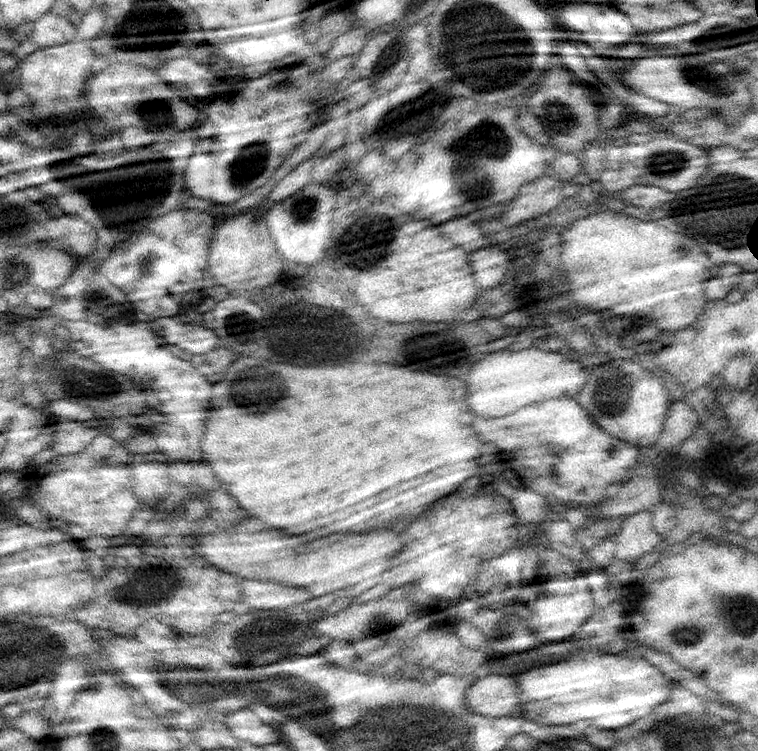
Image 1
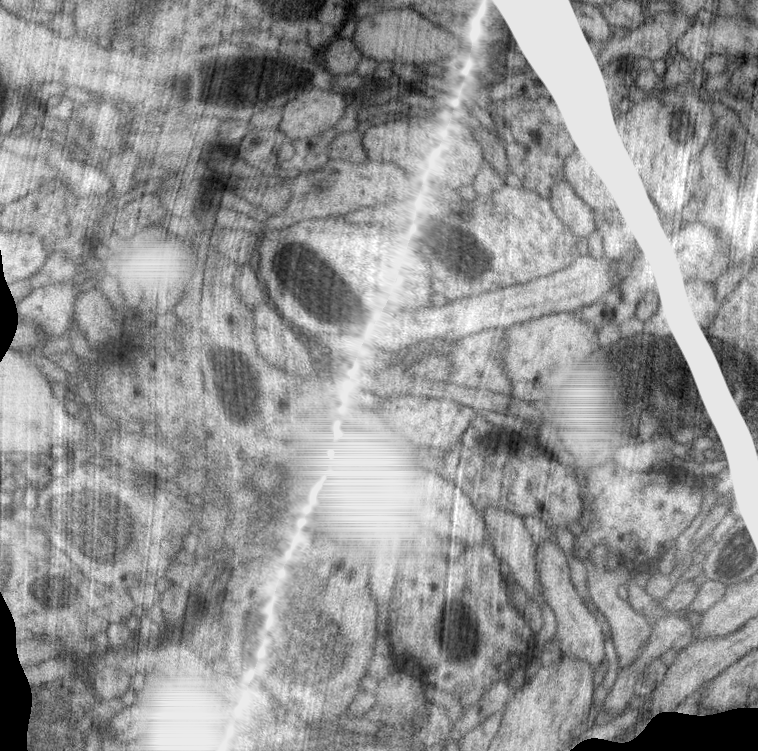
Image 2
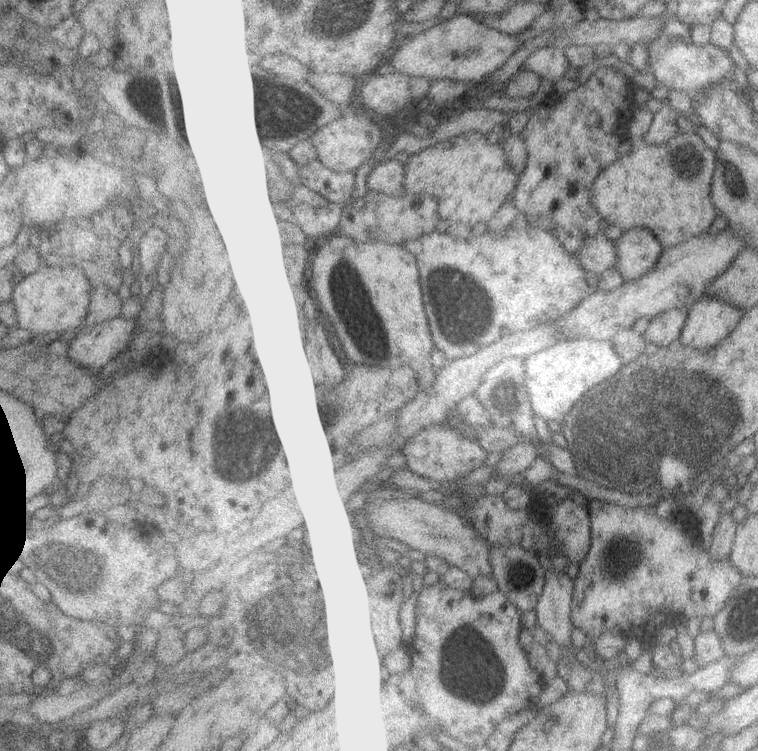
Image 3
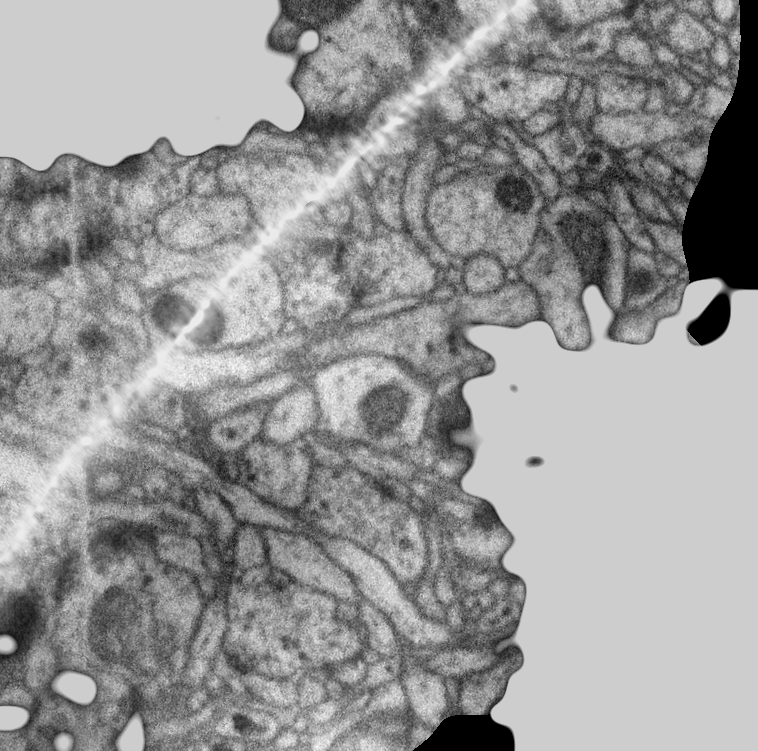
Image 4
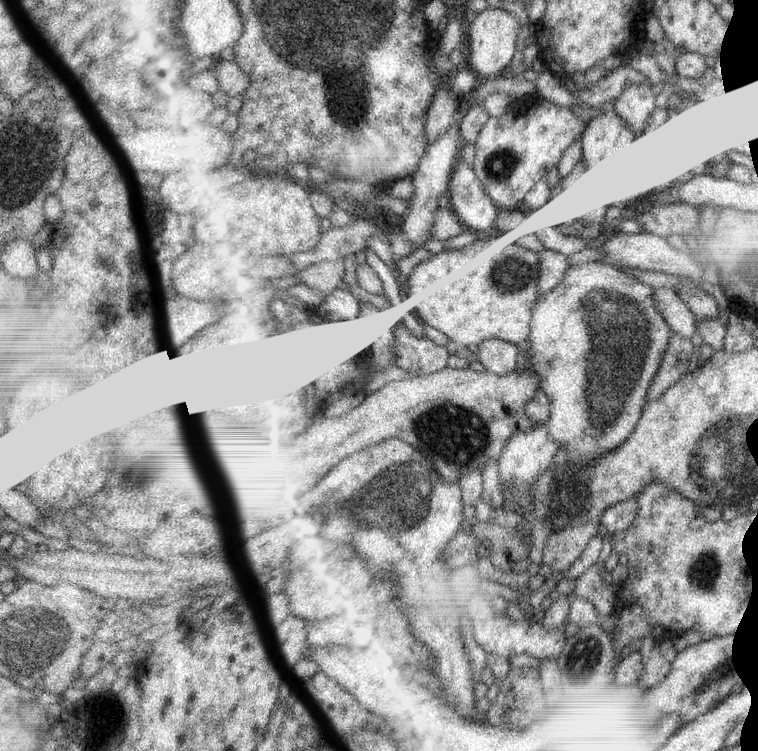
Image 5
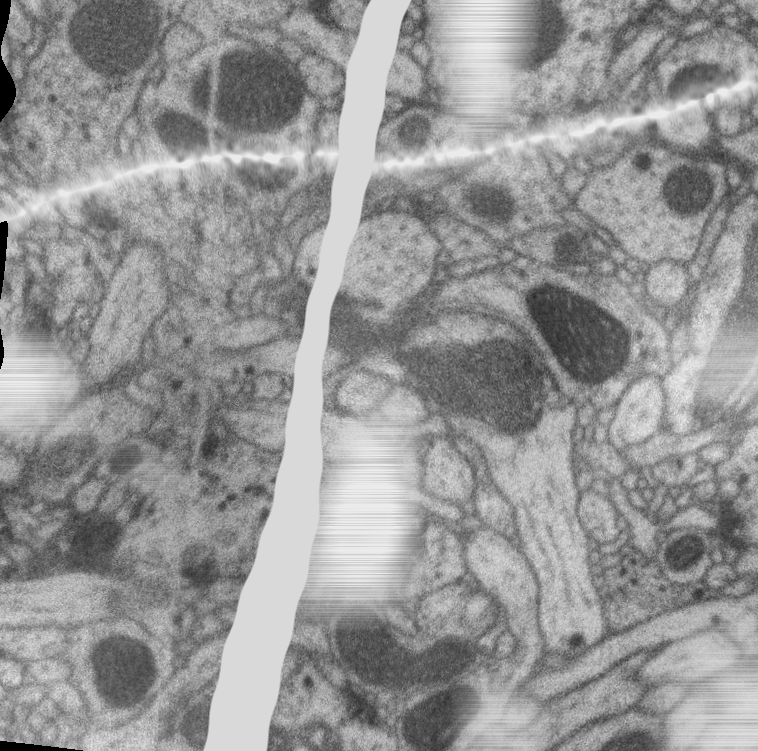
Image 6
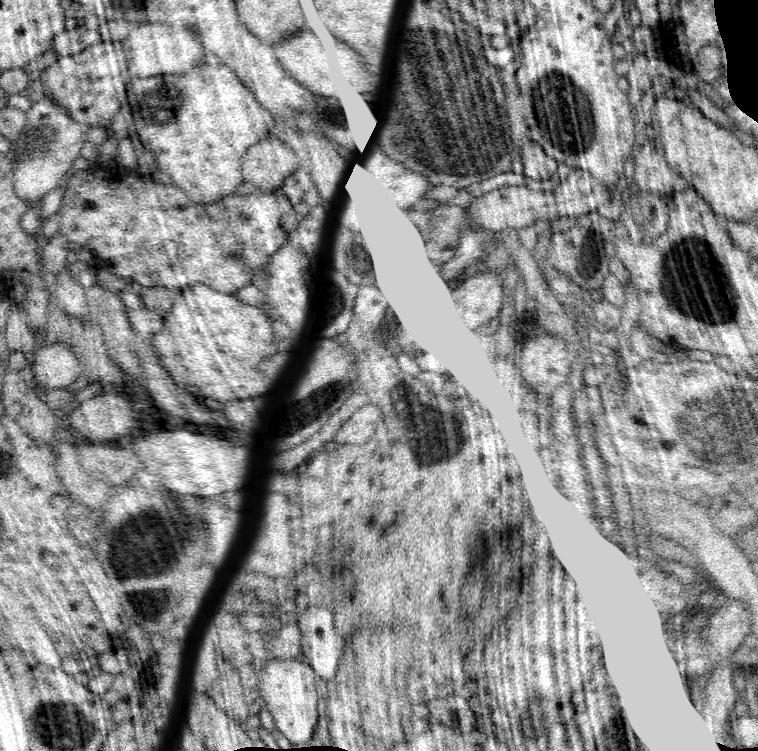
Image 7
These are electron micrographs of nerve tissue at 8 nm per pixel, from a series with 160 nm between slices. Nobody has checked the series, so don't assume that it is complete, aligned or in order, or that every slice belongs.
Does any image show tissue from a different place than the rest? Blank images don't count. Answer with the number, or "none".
1

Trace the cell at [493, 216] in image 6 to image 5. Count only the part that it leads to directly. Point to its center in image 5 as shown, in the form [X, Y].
[322, 279]

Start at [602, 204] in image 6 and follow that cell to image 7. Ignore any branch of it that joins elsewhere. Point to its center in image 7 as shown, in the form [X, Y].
[198, 116]

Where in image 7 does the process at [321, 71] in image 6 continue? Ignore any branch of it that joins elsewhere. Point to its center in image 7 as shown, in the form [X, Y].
[195, 459]

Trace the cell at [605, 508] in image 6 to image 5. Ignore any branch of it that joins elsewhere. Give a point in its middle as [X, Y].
[501, 636]

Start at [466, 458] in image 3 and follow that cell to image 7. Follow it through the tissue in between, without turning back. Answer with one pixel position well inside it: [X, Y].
[474, 301]

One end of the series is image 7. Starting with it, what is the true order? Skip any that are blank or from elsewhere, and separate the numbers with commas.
7, 3, 2, 4, 5, 6

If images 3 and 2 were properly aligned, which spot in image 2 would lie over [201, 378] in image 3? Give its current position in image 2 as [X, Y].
[187, 328]

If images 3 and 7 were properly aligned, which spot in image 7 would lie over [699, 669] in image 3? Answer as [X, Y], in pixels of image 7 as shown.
[630, 18]

